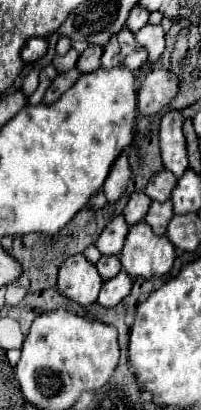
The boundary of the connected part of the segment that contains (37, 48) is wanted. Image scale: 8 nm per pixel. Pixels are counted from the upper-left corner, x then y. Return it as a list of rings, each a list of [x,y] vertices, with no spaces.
[[[29,38],[25,42],[25,46],[21,48],[21,58],[27,64],[33,64],[37,60],[41,60],[47,52],[47,40],[45,38]]]

